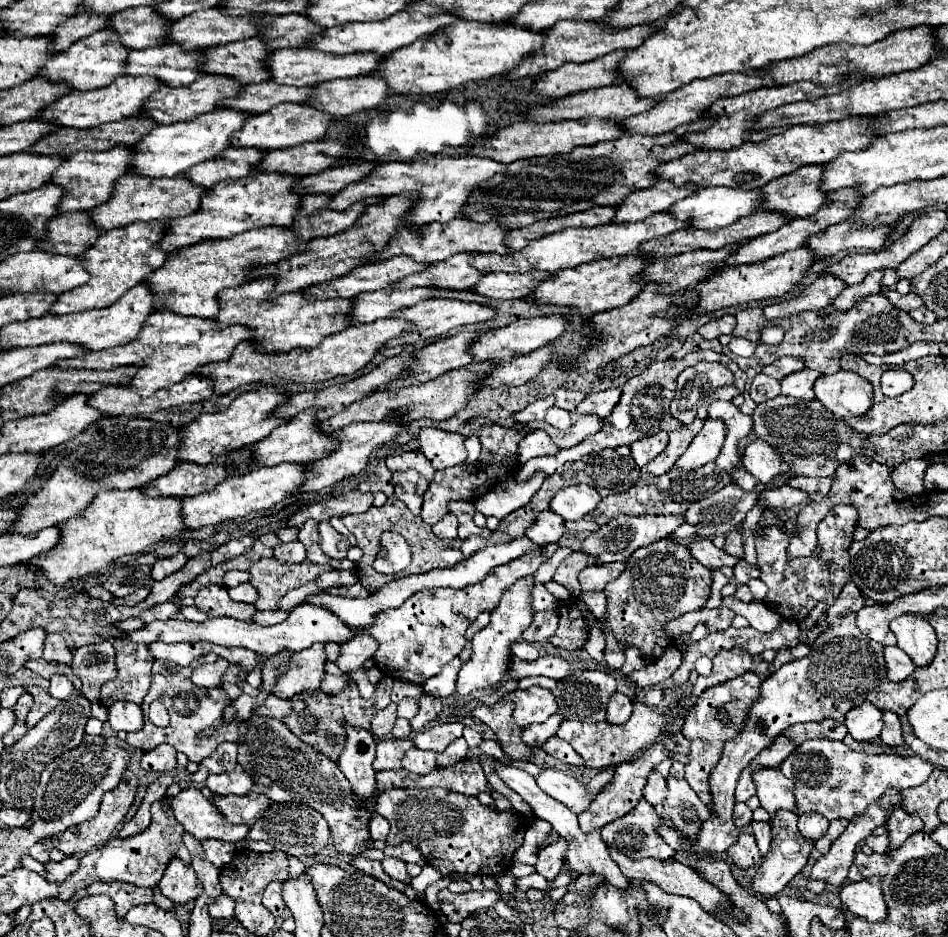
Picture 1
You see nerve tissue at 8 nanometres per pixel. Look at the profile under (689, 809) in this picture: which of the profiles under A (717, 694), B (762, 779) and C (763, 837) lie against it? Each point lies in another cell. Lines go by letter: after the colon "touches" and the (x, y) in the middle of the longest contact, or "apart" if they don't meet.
A: touches (696, 794)
B: apart
C: apart

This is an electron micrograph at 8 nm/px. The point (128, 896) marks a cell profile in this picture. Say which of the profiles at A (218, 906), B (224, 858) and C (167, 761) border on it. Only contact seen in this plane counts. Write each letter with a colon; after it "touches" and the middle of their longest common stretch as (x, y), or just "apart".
A: apart
B: apart
C: apart

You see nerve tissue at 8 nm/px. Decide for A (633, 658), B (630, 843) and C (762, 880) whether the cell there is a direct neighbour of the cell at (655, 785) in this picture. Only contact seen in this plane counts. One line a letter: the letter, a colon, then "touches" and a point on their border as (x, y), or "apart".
A: apart
B: touches (648, 801)
C: apart

